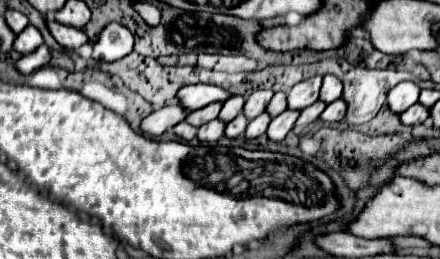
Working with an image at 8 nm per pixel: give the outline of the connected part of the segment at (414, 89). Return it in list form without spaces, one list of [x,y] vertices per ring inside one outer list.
[[[401,82],[401,84],[397,84],[395,88],[391,88],[391,90],[389,90],[389,96],[387,96],[387,104],[389,104],[391,112],[401,114],[401,112],[405,112],[409,106],[417,104],[419,92],[421,92],[421,88],[419,88],[415,82]]]

